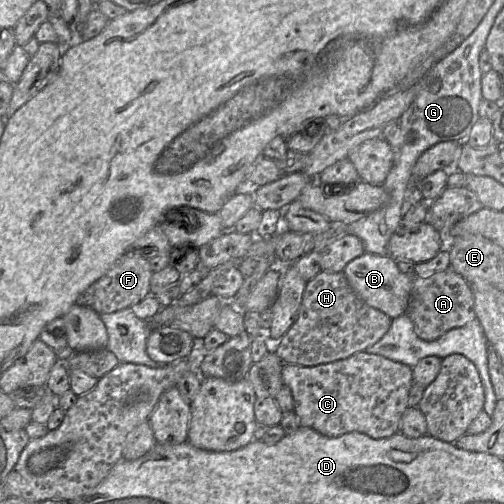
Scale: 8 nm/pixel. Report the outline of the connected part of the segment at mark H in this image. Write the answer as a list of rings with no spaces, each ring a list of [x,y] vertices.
[[[320,271],[307,282],[297,320],[283,337],[273,343],[273,350],[285,364],[312,367],[346,359],[378,342],[389,330],[392,319],[363,302],[347,282],[343,272]]]

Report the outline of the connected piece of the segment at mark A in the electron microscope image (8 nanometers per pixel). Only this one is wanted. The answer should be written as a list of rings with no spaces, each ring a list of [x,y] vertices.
[[[450,267],[427,276],[413,275],[413,285],[407,314],[413,322],[415,334],[424,341],[434,341],[447,331],[462,327],[476,318],[473,293],[470,285],[461,275],[453,271]]]

